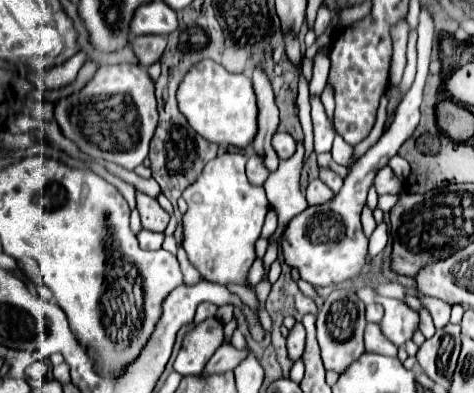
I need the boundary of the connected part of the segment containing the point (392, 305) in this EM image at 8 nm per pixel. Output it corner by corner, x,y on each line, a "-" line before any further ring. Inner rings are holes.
379,296
377,302
383,304
383,308
385,308
385,316
381,320
383,334
395,346
405,346
405,342
411,340
415,330
419,328
419,312
411,310
403,300

